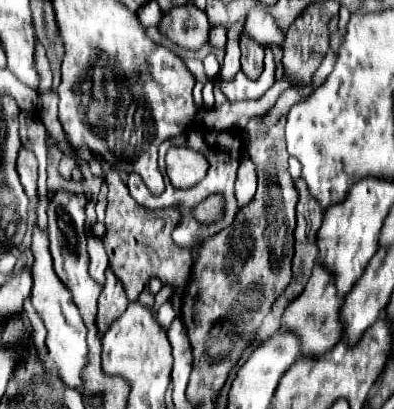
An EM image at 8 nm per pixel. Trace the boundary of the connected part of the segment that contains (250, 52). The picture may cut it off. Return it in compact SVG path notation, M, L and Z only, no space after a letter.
M241 41L241 45L247 47L247 49L243 49L241 71L243 71L247 77L257 79L257 77L261 75L261 71L263 71L263 49L261 49L261 53L259 53L259 49L253 49L253 47L257 47L257 45L253 45L253 43Z

